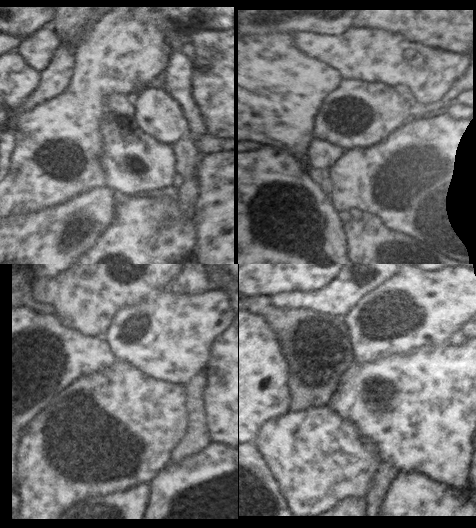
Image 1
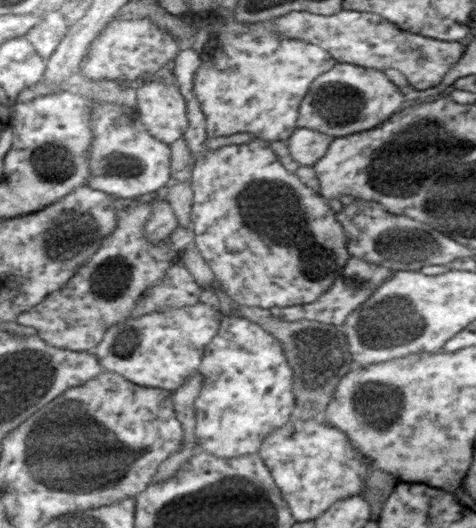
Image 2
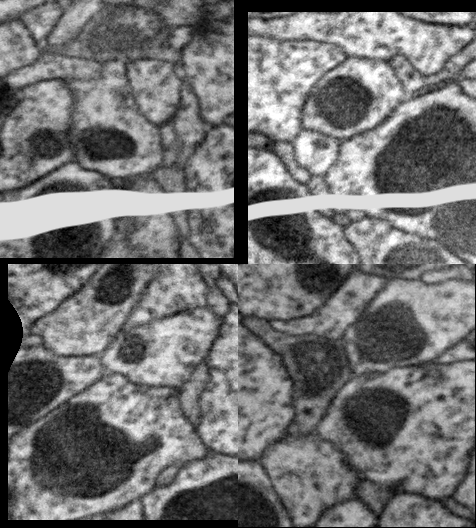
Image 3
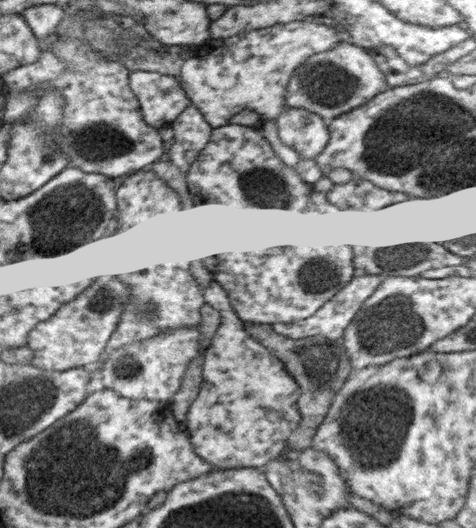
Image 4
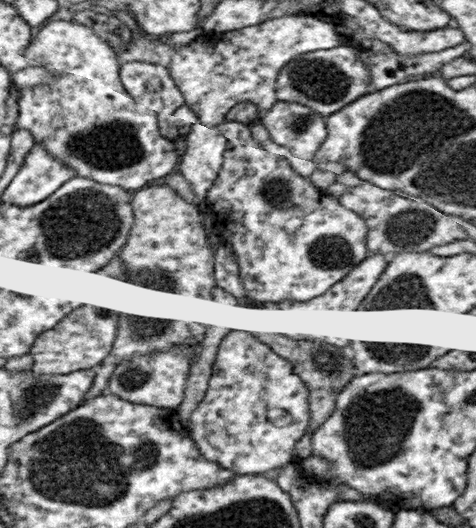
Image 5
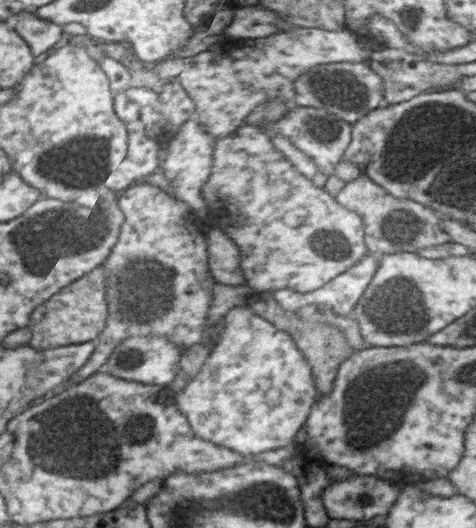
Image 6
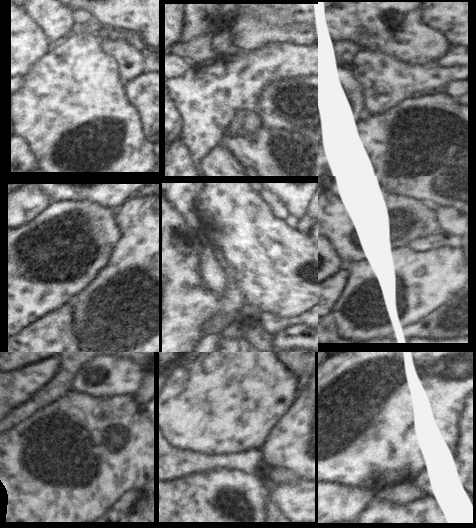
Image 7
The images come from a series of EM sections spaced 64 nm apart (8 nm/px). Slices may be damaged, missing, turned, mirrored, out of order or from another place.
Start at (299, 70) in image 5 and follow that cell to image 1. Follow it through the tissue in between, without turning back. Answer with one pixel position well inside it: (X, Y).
(355, 116)

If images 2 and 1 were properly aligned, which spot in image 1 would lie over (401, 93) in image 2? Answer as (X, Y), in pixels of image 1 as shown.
(404, 107)

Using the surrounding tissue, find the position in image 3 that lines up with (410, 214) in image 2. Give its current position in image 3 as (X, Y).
(420, 231)

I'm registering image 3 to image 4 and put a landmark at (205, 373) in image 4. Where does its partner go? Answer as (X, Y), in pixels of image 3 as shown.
(212, 364)

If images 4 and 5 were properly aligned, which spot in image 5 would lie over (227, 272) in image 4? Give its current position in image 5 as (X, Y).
(237, 244)

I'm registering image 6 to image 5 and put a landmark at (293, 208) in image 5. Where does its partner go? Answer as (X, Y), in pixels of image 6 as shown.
(296, 199)

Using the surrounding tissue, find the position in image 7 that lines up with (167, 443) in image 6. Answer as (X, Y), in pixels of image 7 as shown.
(143, 448)

